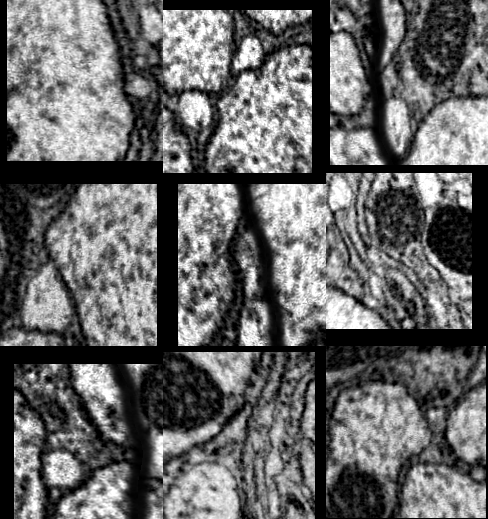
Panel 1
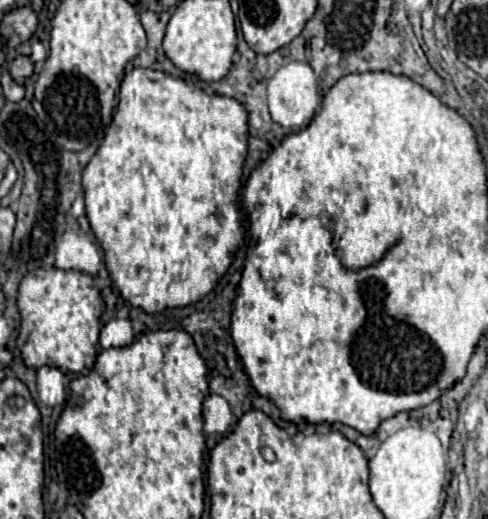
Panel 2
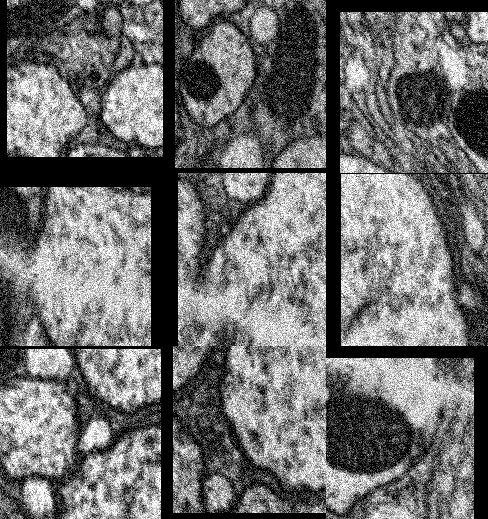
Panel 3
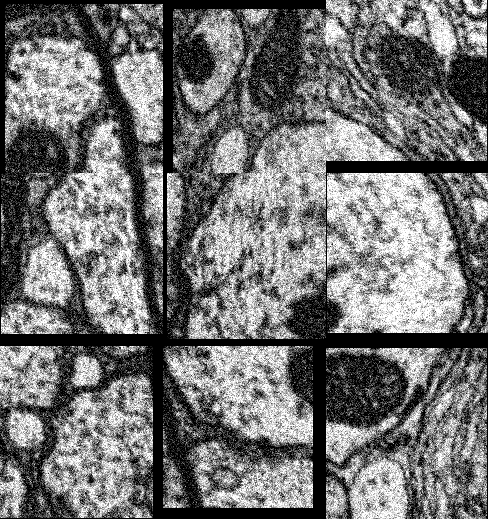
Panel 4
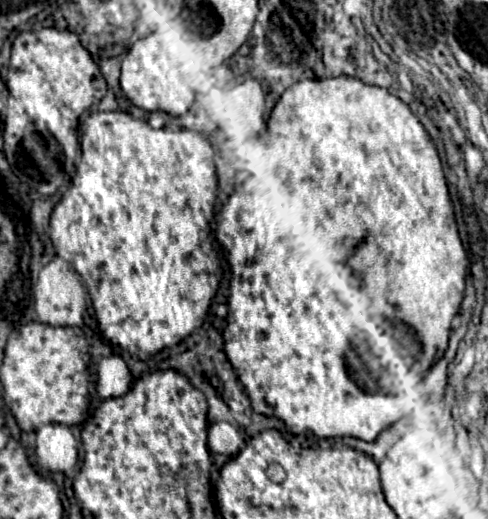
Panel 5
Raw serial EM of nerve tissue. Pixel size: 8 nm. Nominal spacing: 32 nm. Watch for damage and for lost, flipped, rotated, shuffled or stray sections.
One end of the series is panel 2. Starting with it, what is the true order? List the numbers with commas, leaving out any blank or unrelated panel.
2, 3, 1, 4, 5

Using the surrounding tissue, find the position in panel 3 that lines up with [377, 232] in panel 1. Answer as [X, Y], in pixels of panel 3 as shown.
[401, 113]

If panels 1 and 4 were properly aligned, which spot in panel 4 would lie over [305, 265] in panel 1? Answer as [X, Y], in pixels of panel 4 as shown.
[280, 240]

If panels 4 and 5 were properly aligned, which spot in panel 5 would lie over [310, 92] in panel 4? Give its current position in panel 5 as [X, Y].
[328, 43]

